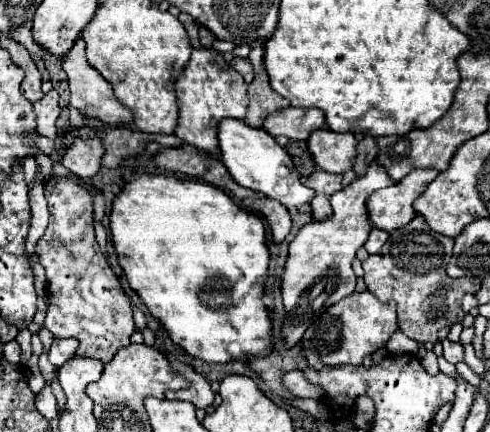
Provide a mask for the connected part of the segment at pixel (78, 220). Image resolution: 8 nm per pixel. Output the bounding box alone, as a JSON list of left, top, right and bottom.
[36,177,136,363]

